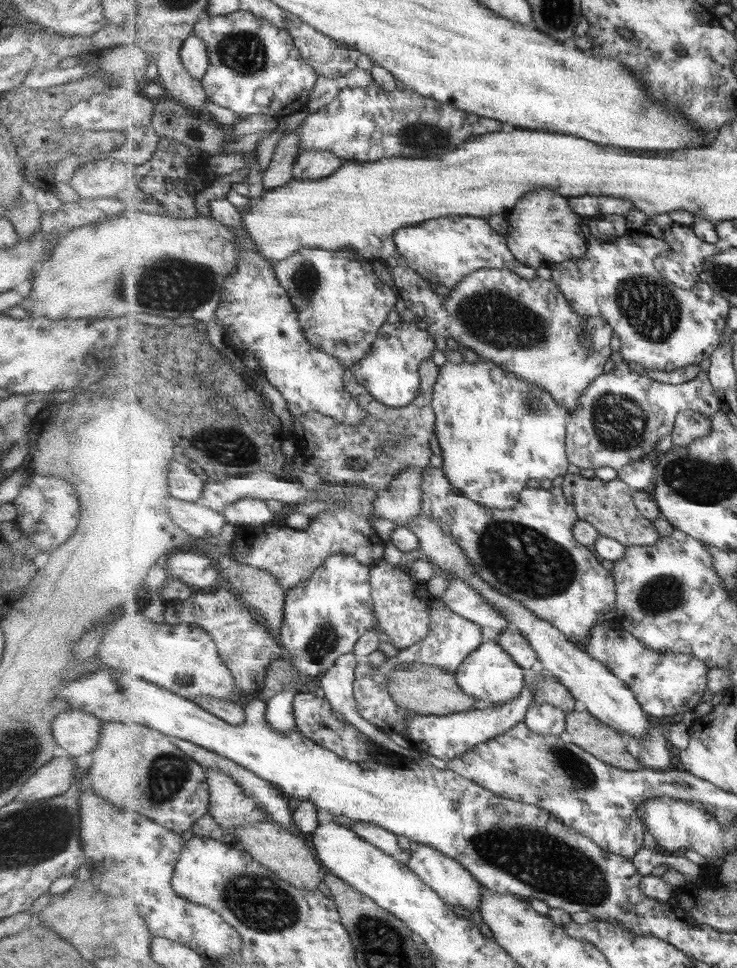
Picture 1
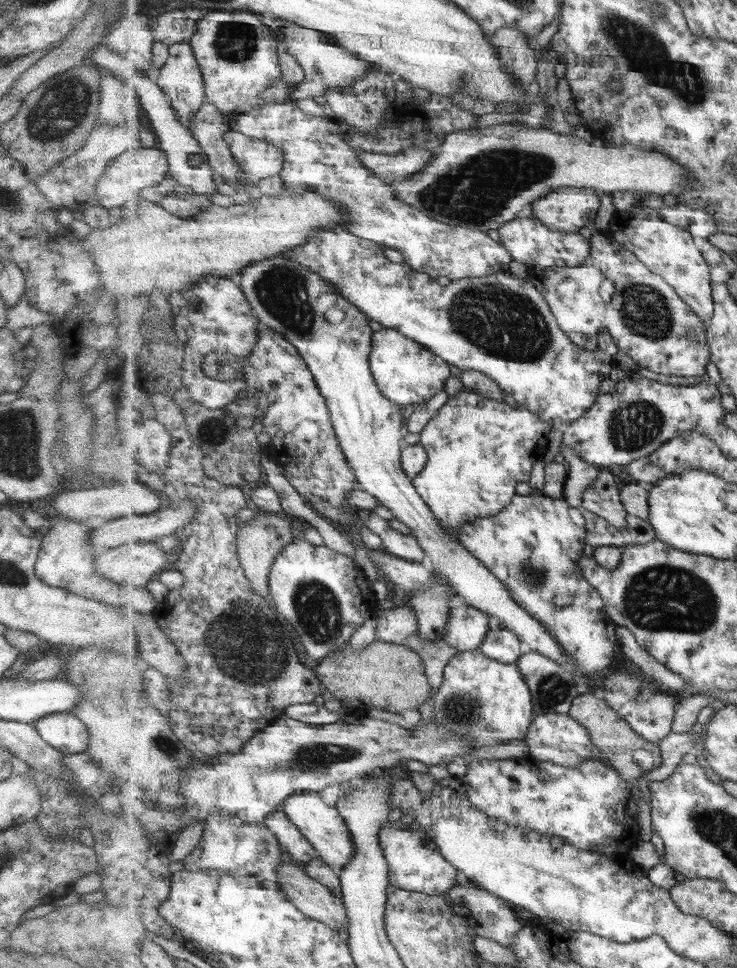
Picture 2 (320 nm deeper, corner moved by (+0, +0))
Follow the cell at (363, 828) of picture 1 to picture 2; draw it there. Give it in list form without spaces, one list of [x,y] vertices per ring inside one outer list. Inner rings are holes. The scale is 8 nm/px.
[[[389,821],[379,833],[379,838],[390,866],[391,886],[431,896],[443,895],[458,886],[461,872],[439,852],[434,838],[427,831],[423,832],[421,826],[406,827],[399,821]]]

